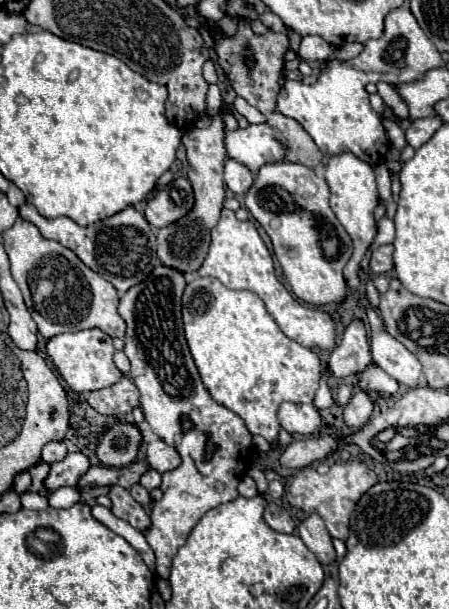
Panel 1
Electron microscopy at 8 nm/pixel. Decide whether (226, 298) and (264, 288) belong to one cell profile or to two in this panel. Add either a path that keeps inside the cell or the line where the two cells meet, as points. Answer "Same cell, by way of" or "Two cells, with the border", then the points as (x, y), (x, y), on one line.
Two cells, with the border (196, 275), (215, 277), (228, 289), (246, 290), (258, 295), (264, 301), (268, 313), (274, 318), (282, 333), (288, 338)

